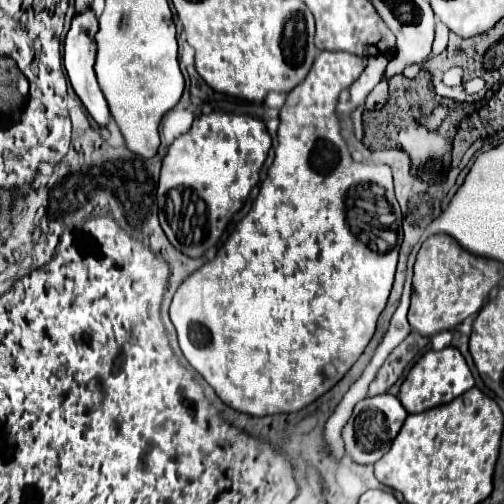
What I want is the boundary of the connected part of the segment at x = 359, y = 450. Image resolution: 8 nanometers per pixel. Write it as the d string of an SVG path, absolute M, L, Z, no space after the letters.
M379 394L379 396L357 402L351 418L347 420L343 428L345 452L355 464L375 464L379 458L383 458L389 452L405 418L407 418L407 410L399 402L399 398L393 394Z

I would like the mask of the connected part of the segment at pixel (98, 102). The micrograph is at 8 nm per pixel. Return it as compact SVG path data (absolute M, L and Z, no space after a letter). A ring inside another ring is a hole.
M89 8L81 14L75 14L71 20L71 28L67 32L65 44L63 44L63 62L67 68L67 76L71 80L71 86L75 90L75 94L81 98L83 106L87 108L87 112L93 116L93 120L101 126L107 126L109 122L109 106L107 100L99 88L97 82L97 74L95 74L95 60L97 60L97 42L95 42L95 34L99 32L99 22L95 18L95 12Z

